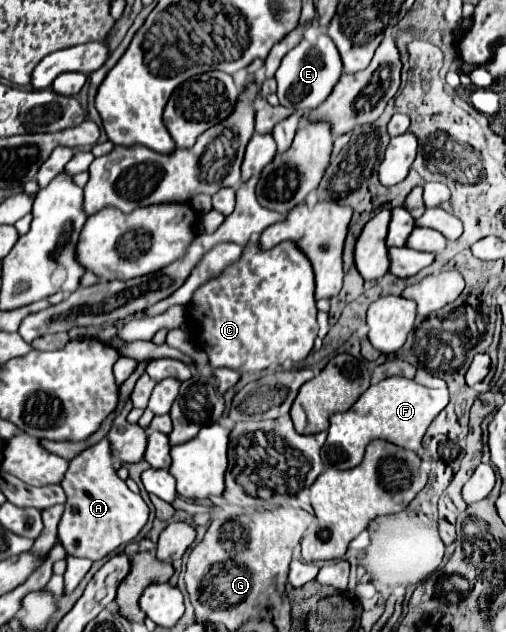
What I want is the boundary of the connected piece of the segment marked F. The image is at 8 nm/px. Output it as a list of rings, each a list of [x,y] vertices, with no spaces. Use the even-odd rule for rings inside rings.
[[[399,375],[387,377],[371,385],[349,411],[331,415],[331,425],[327,431],[325,445],[321,449],[321,459],[325,467],[351,469],[361,463],[365,447],[373,439],[385,439],[399,447],[417,451],[421,447],[421,439],[427,427],[447,403],[449,403],[447,389],[429,389],[415,383],[413,379],[405,379]],[[331,435],[335,435],[335,439],[329,439]],[[329,441],[333,441],[331,445],[343,445],[343,447],[329,447]]]

